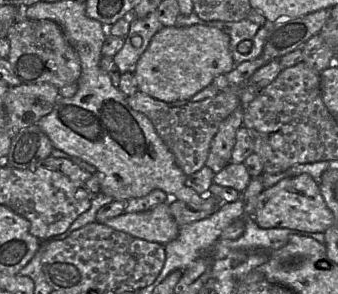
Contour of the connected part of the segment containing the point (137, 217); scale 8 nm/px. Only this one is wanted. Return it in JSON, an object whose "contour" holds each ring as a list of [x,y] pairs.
{"contour":[[[169,202],[158,204],[143,212],[123,213],[107,219],[103,224],[163,246],[174,240],[179,233],[179,225],[170,212]]]}

